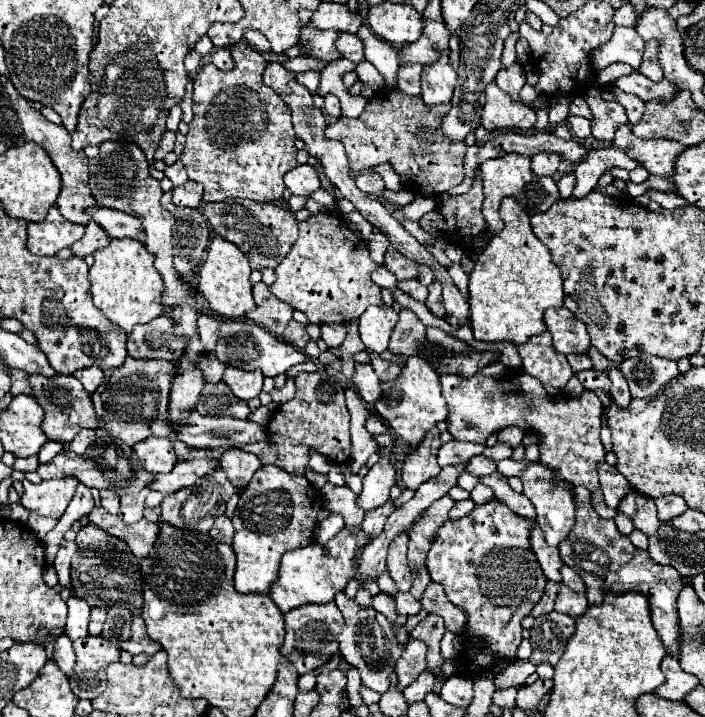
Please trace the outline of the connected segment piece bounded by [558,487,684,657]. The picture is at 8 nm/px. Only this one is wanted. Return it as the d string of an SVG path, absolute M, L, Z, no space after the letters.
M572 487L576 505L576 523L568 537L558 545L562 561L572 567L586 583L586 595L590 605L600 605L604 593L612 591L616 595L628 591L640 591L648 597L652 609L652 623L662 637L666 651L678 657L680 635L676 623L676 597L684 587L680 573L672 567L658 565L648 557L646 551L636 549L626 535L620 535L614 519L602 519L590 505L590 491L586 487Z

